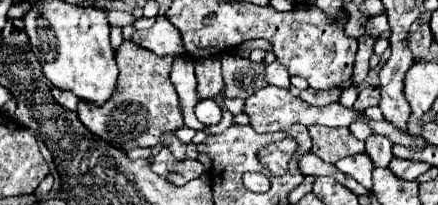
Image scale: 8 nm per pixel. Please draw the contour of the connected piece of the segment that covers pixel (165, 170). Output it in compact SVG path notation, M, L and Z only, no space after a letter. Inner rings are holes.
M161 149L153 161L151 161L151 169L165 177L167 181L171 181L173 185L185 185L191 179L197 179L205 173L205 167L201 161L197 159L185 159L185 161L177 161L169 149Z

